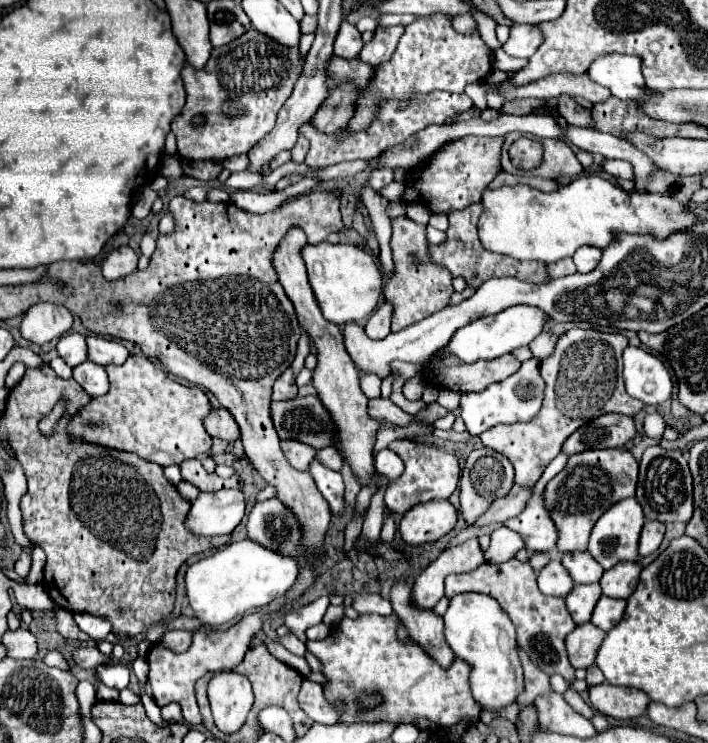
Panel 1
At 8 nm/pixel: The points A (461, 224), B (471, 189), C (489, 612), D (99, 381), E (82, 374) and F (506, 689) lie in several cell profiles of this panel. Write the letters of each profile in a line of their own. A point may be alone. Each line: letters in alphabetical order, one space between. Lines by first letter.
A
B
C F
D E

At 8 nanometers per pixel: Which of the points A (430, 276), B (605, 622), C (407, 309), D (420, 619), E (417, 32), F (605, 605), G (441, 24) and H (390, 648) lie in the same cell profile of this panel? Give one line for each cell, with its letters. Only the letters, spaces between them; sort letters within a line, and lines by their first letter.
A C
B F
D
E G
H

